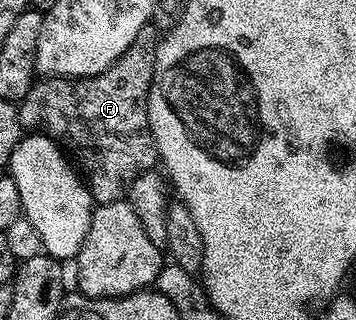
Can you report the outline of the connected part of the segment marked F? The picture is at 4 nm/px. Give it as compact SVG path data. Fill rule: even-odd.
M143 27L141 33L133 37L133 45L129 45L129 49L125 49L125 53L121 53L121 57L117 57L117 61L113 61L113 65L109 65L105 73L97 73L88 79L40 78L29 89L23 102L18 104L20 128L27 133L48 135L60 147L70 152L78 170L85 176L92 200L96 204L112 203L124 198L133 180L143 171L150 171L156 166L159 151L155 148L155 138L149 125L147 102L160 38L158 27Z

